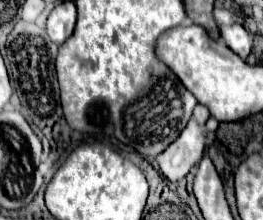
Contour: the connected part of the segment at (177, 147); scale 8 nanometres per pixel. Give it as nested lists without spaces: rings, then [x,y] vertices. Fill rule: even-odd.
[[[190,119],[186,129],[178,135],[174,143],[162,151],[156,161],[160,165],[162,175],[168,181],[180,181],[188,175],[188,171],[202,159],[206,151],[206,131],[196,123],[196,119]]]

